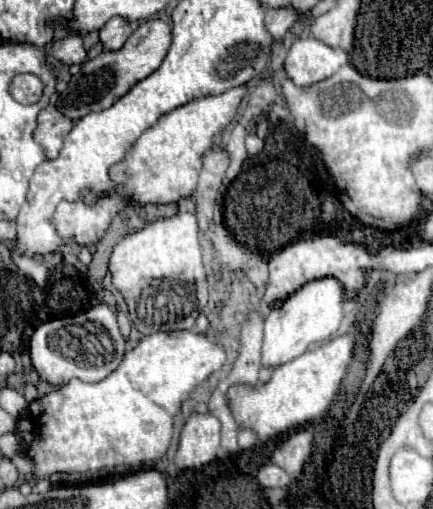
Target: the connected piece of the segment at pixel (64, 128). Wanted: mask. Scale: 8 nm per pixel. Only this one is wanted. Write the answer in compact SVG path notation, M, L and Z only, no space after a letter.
M47 105L39 113L39 127L35 131L35 139L41 143L47 159L55 159L61 151L65 135L73 127L73 119L65 117L55 105Z

